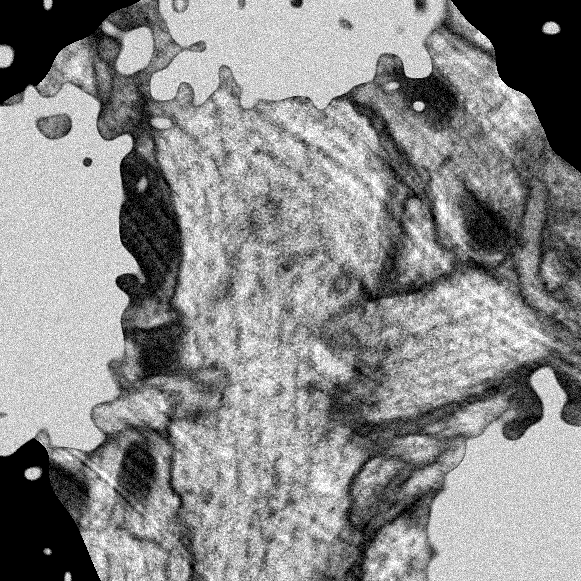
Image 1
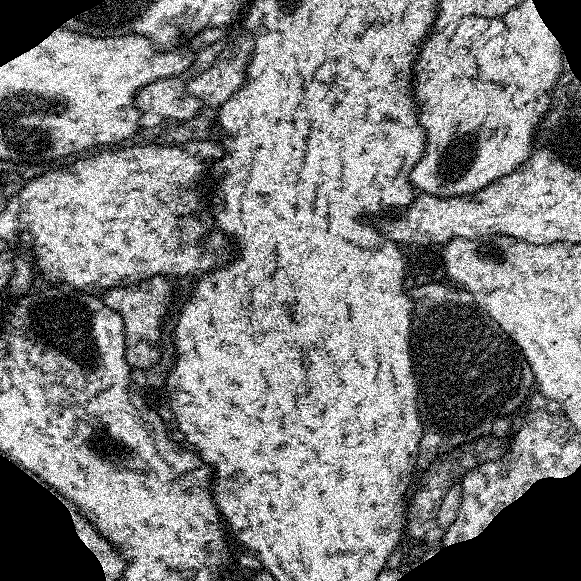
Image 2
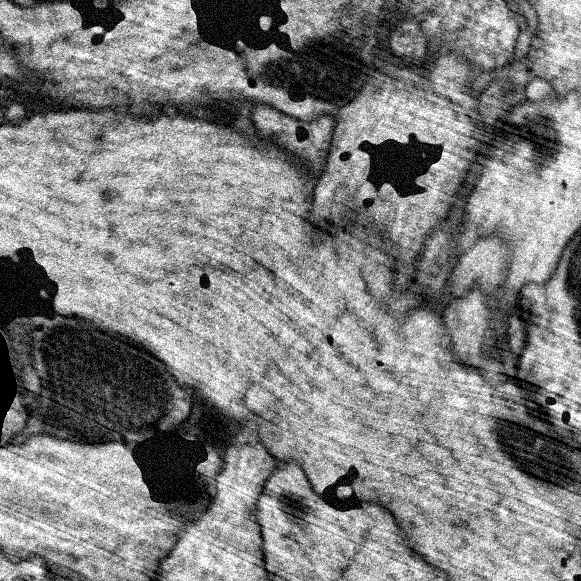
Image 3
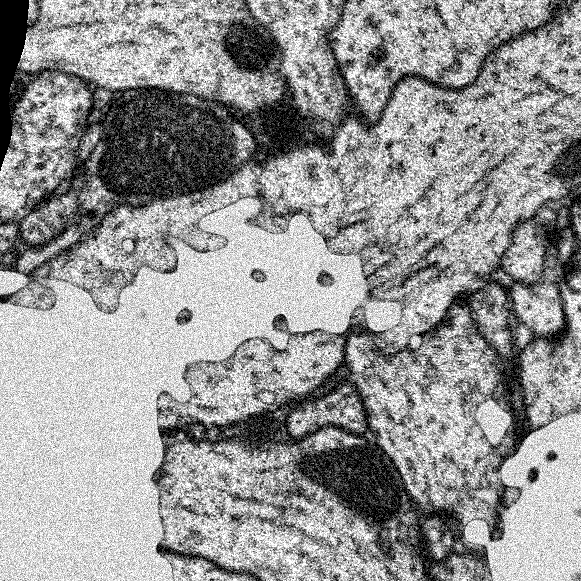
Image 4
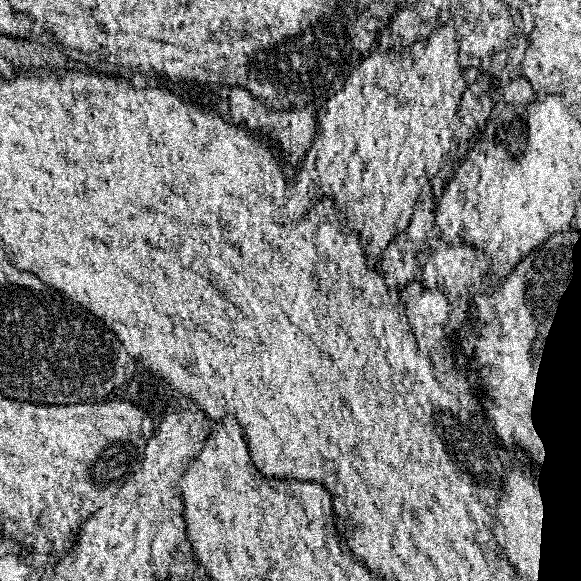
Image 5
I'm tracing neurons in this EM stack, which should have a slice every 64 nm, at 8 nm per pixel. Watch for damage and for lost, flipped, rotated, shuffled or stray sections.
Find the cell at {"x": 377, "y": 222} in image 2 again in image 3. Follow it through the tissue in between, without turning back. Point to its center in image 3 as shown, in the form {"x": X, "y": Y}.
{"x": 219, "y": 580}

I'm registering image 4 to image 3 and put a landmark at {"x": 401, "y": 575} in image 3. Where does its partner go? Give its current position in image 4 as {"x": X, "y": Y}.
{"x": 492, "y": 23}

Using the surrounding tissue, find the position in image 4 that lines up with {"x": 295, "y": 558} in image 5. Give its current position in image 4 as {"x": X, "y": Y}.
{"x": 457, "y": 10}

